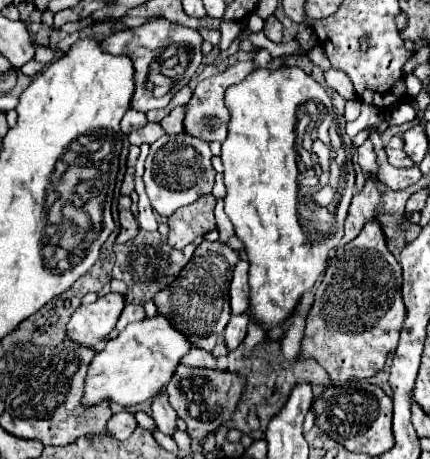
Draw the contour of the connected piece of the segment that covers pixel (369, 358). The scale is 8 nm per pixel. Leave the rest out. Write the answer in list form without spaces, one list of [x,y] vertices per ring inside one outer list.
[[[368,221],[356,239],[336,251],[336,261],[330,259],[322,281],[316,285],[314,305],[306,317],[306,329],[298,359],[318,361],[328,371],[334,383],[368,379],[384,367],[388,353],[396,349],[404,317],[406,307],[402,301],[402,267],[388,251],[380,225],[376,221]]]

